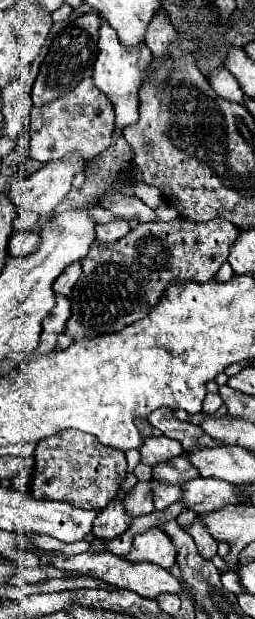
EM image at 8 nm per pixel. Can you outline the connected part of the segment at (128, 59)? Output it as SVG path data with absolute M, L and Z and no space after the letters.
M103 20L101 22L101 30L99 30L99 56L95 60L95 68L93 68L93 80L95 86L99 88L99 92L103 92L115 112L115 128L127 128L131 124L135 124L139 120L139 110L137 110L137 84L141 84L141 76L145 76L145 68L151 62L151 52L147 46L143 46L141 50L129 50L123 48L119 44L117 34L113 32L113 28L109 28L109 24Z

